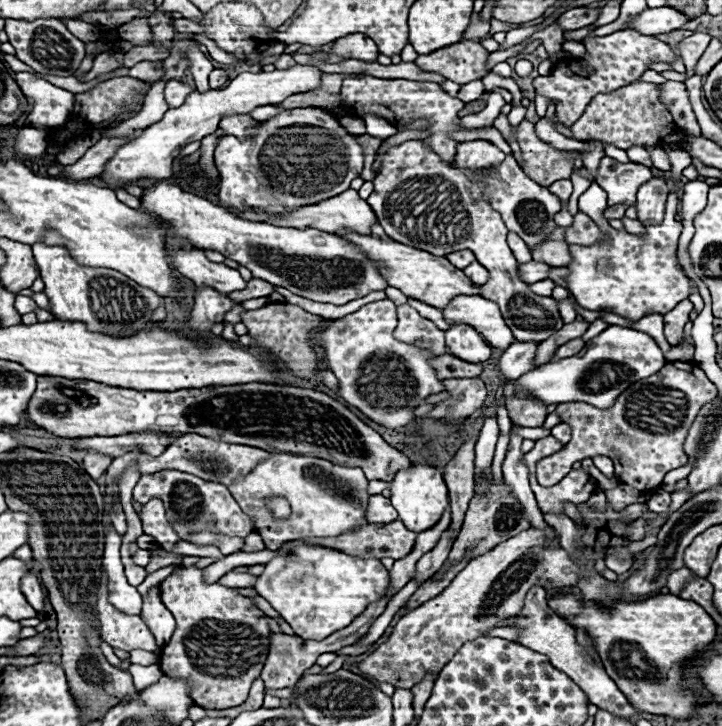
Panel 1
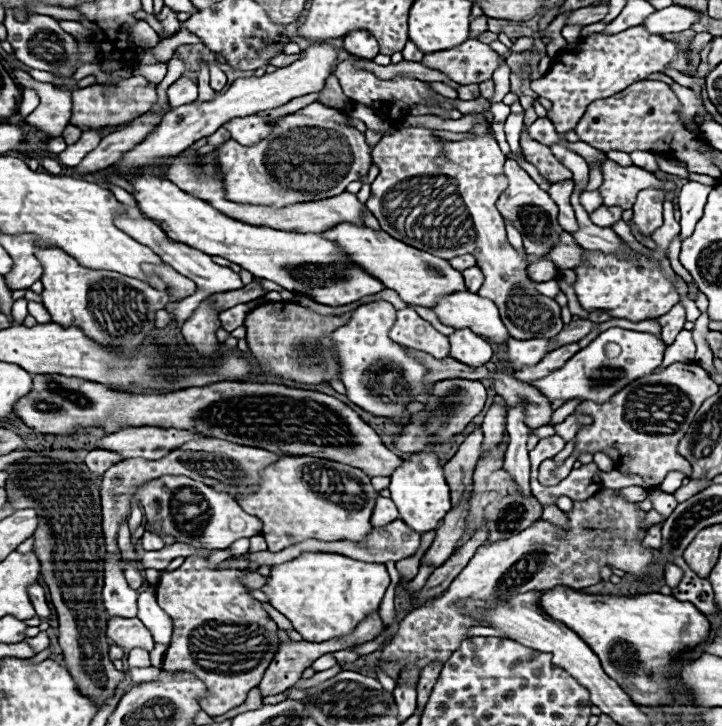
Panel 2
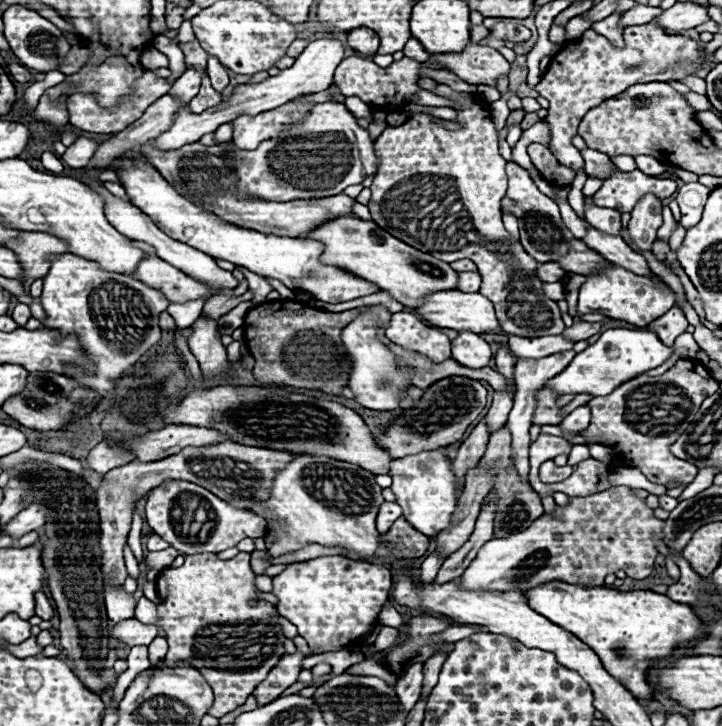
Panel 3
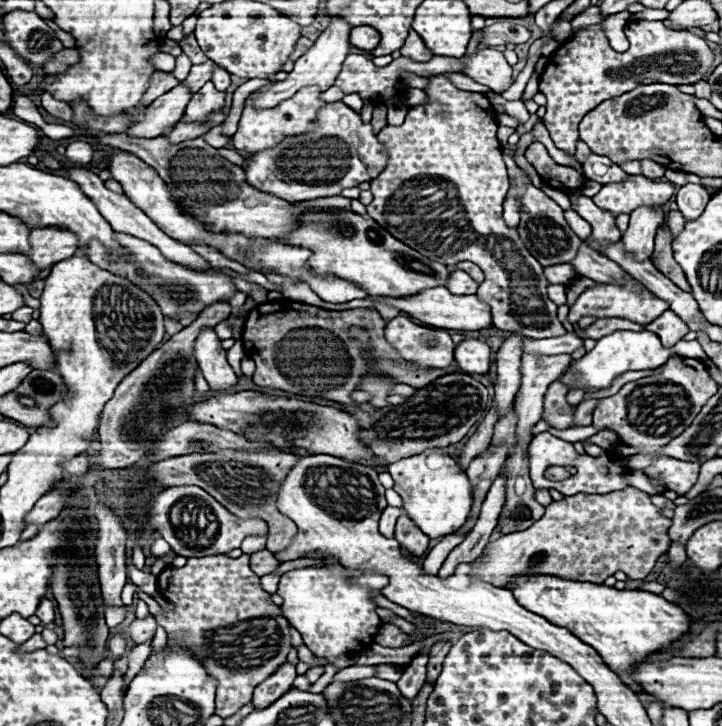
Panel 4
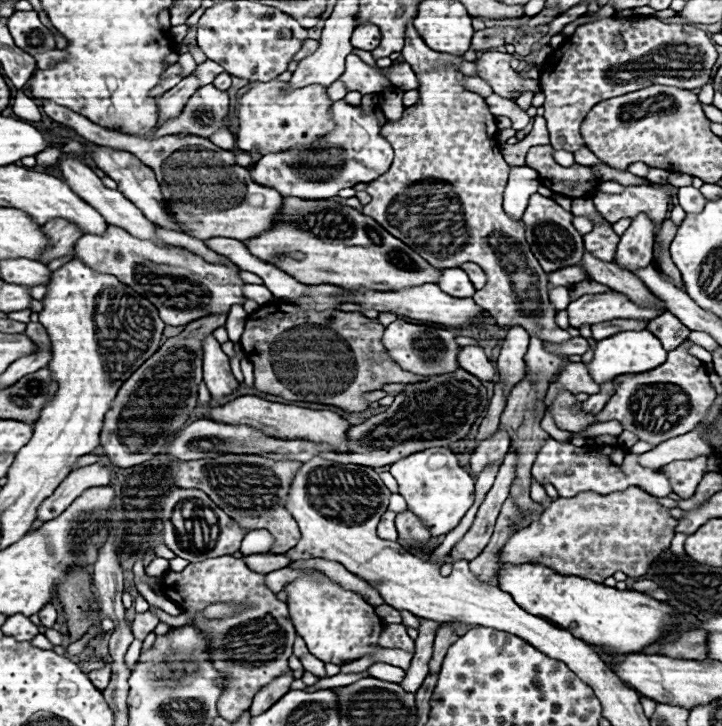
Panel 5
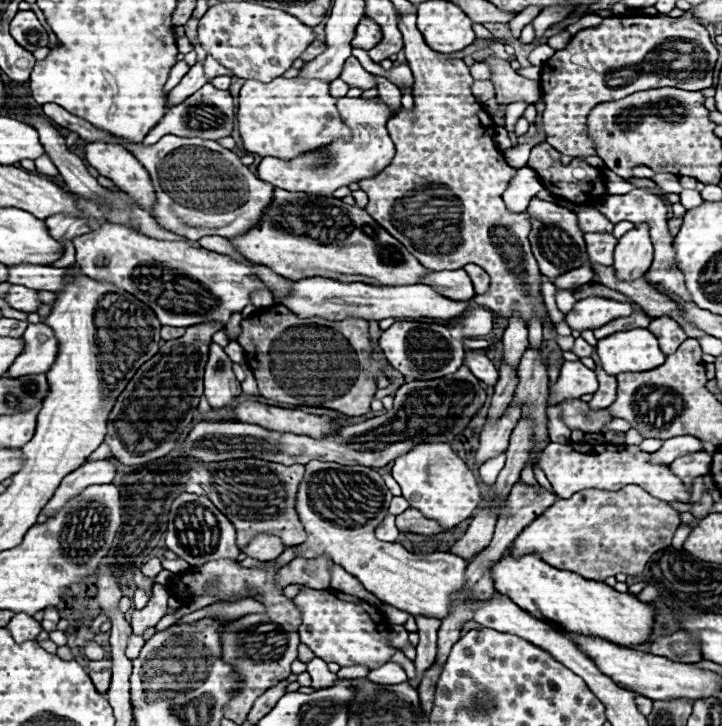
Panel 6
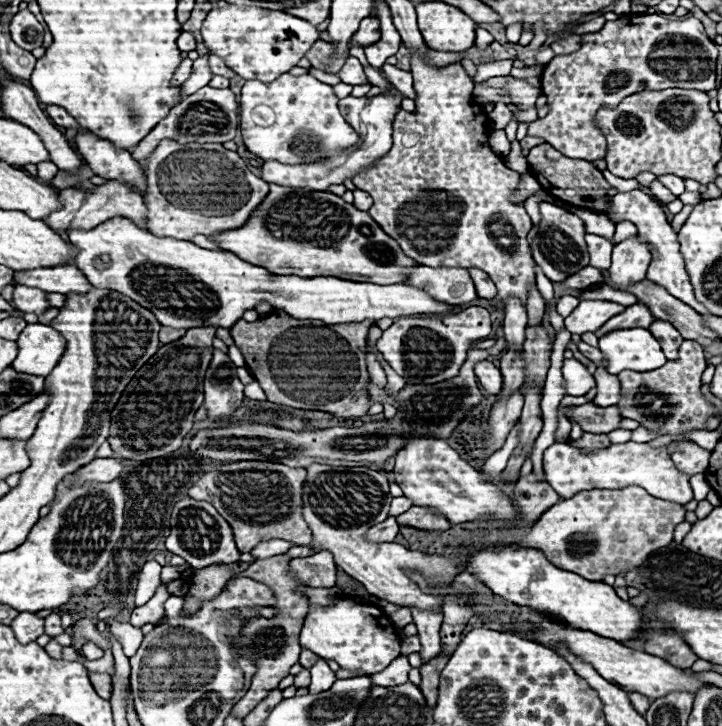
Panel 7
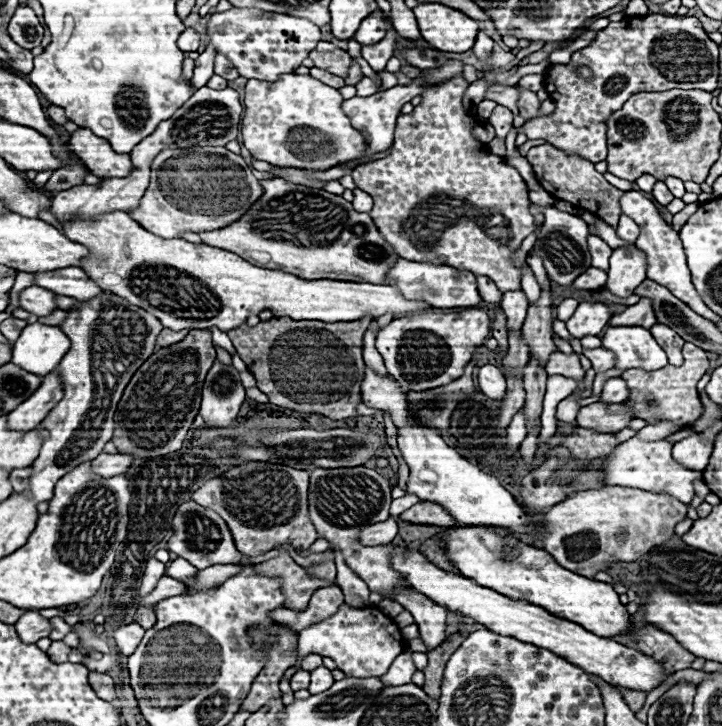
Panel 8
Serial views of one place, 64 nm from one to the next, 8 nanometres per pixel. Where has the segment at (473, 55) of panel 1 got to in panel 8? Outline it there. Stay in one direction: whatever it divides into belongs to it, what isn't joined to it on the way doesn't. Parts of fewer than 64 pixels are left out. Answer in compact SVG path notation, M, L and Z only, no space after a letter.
M520 90L520 102L518 102L518 106L520 106L520 114L522 114L526 120L540 116L540 104L542 104L542 102L538 100L538 96L536 96L534 92Z

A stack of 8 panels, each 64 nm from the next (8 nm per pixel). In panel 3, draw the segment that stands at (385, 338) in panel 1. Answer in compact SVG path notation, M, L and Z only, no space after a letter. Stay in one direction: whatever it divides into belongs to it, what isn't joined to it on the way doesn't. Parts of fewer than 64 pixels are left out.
M370 306L368 312L360 314L354 322L350 322L344 330L342 330L342 342L346 346L348 356L352 358L352 372L350 372L350 384L348 388L356 394L356 400L370 408L370 410L396 410L398 408L398 398L400 398L400 390L404 390L406 386L410 386L410 372L402 372L398 368L398 362L394 358L394 354L376 338L376 330L378 324L382 324L384 328L390 322L390 312L382 306Z

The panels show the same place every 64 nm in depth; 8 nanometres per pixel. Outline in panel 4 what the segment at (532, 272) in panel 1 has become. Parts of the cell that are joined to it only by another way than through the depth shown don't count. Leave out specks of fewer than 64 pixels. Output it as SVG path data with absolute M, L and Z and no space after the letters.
M566 264L566 266L550 266L550 268L544 268L544 274L548 278L548 282L558 282L558 284L570 284L574 278L578 278L578 272Z

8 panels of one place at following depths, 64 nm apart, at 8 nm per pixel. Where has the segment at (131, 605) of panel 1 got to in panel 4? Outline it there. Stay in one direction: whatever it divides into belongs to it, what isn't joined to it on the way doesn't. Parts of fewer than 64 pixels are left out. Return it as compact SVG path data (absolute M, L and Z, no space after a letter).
M122 606L122 608L108 608L106 610L106 624L110 628L118 626L124 618L126 618L126 606Z

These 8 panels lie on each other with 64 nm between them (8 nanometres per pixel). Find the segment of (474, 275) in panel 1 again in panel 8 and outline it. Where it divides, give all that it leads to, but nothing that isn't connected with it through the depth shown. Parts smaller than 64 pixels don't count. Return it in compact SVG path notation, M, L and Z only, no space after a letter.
M398 258L398 262L390 268L390 274L386 274L386 284L402 292L404 298L422 300L432 308L476 308L482 302L478 292L478 282L472 272L456 270L452 266L442 266L442 264L410 262Z

